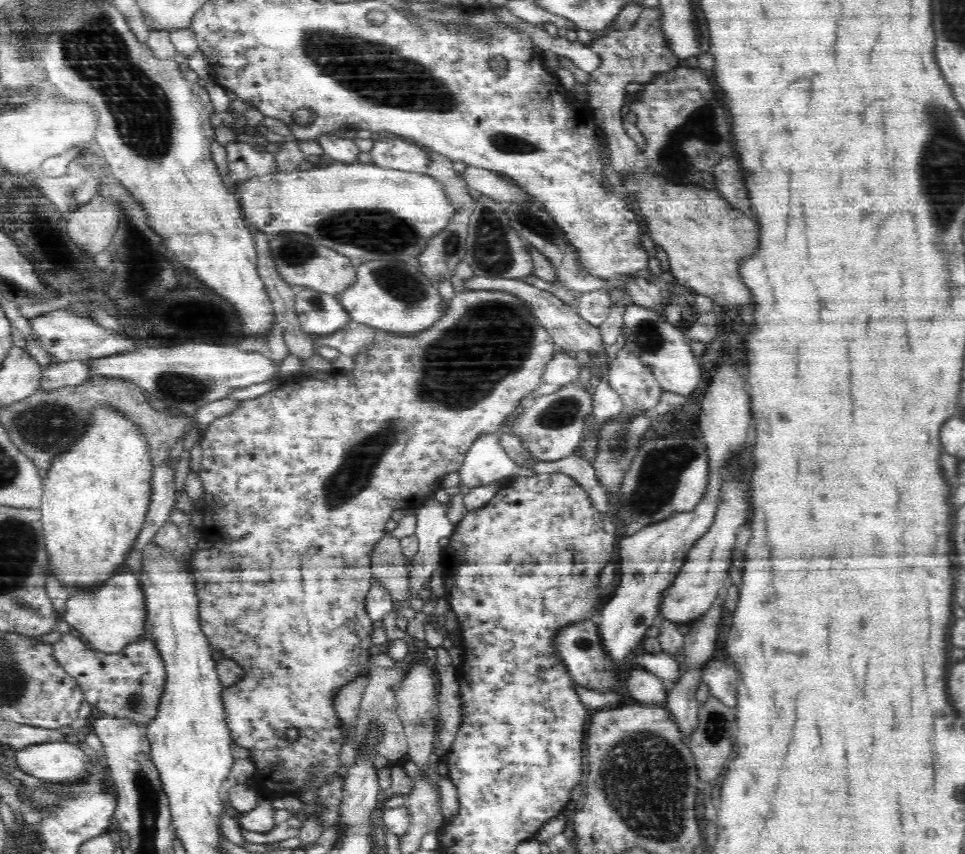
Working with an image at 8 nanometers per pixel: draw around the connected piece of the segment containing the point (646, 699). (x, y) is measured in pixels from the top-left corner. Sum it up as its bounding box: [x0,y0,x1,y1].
[626,669,669,705]

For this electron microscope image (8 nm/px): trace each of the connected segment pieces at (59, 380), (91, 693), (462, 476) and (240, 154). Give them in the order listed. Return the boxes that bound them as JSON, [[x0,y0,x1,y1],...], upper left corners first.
[[41,361,92,387],[51,629,163,726],[456,435,537,492],[225,142,276,182]]

